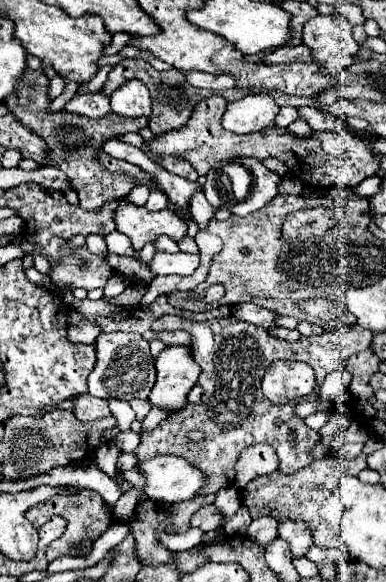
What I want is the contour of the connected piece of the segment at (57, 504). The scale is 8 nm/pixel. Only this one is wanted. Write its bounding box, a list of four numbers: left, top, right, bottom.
[26,488,112,563]

